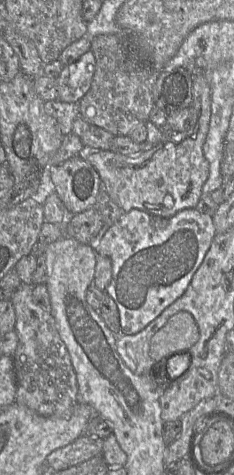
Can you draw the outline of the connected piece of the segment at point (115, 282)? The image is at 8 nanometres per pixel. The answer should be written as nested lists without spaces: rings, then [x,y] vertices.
[[[196,208],[182,210],[170,218],[132,209],[108,229],[95,251],[97,256],[111,260],[112,278],[104,292],[118,307],[123,335],[142,331],[185,293],[215,234],[213,216]]]

